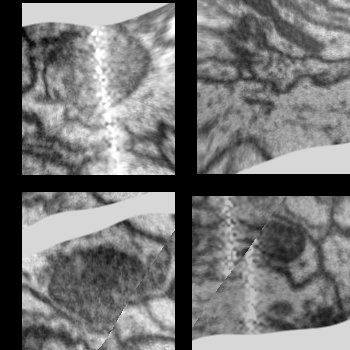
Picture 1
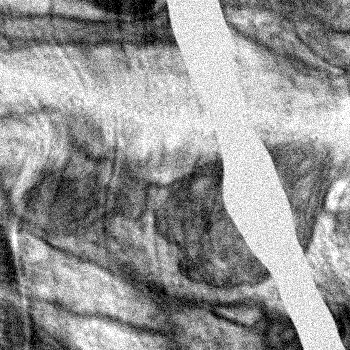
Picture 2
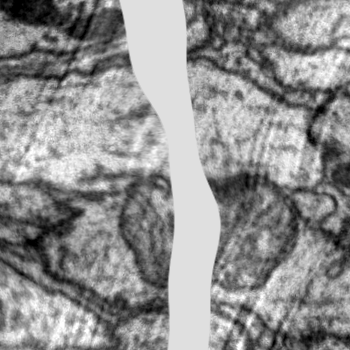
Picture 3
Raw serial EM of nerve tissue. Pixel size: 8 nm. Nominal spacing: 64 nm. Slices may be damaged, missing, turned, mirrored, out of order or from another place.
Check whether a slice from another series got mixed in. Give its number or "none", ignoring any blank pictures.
none

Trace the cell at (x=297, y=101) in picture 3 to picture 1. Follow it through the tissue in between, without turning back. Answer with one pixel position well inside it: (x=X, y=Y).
(x=280, y=245)

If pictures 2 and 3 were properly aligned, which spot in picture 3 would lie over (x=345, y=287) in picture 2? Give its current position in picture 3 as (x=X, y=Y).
(x=301, y=303)

